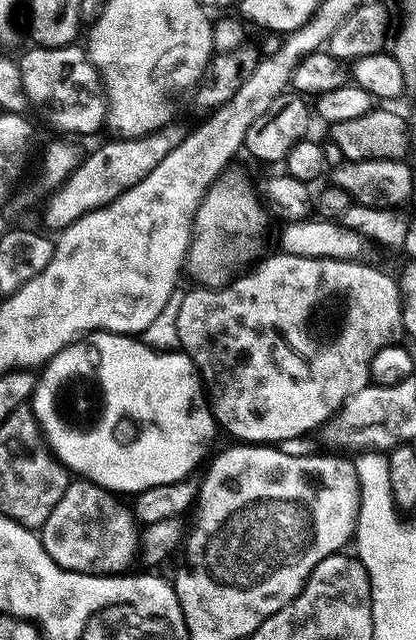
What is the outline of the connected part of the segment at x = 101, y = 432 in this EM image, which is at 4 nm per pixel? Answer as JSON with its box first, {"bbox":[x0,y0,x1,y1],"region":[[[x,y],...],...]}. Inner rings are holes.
{"bbox":[28,331,216,493],"region":[[[96,331],[89,337],[79,338],[64,349],[60,349],[60,353],[56,353],[45,363],[37,376],[34,394],[28,405],[34,410],[34,422],[38,424],[38,430],[46,446],[49,447],[51,455],[59,459],[66,466],[67,471],[90,483],[105,487],[107,491],[137,493],[144,489],[152,489],[152,485],[164,485],[191,478],[195,474],[194,470],[198,466],[201,468],[204,460],[211,454],[210,446],[214,443],[216,424],[214,414],[210,412],[207,392],[198,391],[198,387],[200,388],[199,373],[193,361],[181,350],[160,351],[143,343],[141,338],[132,335],[118,335],[115,331]]]}

